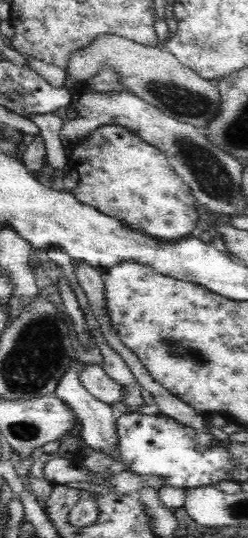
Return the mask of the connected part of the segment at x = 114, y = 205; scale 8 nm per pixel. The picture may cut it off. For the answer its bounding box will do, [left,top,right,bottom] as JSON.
[69,125,198,242]

